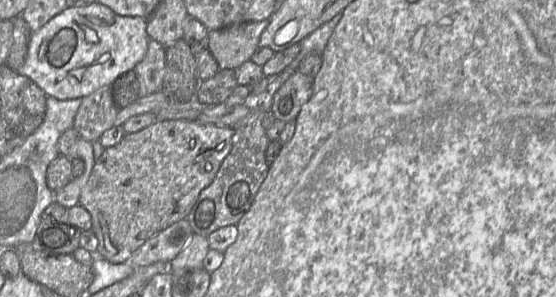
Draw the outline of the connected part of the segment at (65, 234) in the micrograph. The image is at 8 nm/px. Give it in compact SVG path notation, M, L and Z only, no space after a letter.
M56 202L48 206L41 215L35 238L31 245L47 254L73 255L80 247L80 231L73 226L68 217L68 209Z

